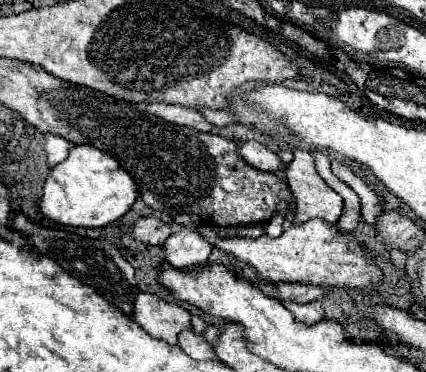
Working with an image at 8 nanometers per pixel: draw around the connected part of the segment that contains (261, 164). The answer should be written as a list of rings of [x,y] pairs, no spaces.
[[[258,141],[242,143],[238,147],[238,153],[242,155],[242,159],[246,159],[248,165],[252,165],[260,171],[280,171],[286,167],[286,163],[274,151],[270,151],[266,145],[262,145]]]

